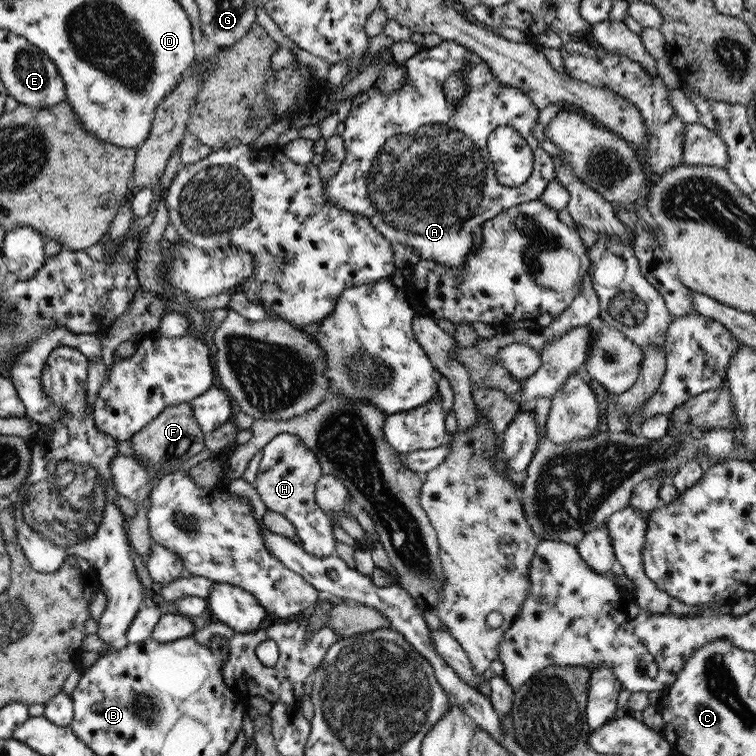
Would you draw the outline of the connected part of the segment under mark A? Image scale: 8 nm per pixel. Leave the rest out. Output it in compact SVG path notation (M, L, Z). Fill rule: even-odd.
M442 39L440 44L434 46L434 48L422 47L420 51L409 58L404 64L398 65L404 65L404 69L406 69L406 84L404 84L398 92L392 92L390 96L386 96L382 90L378 90L378 84L372 84L370 90L366 90L366 92L362 92L360 96L355 96L355 98L352 99L351 109L346 116L346 120L344 120L343 144L346 149L346 159L340 170L330 178L330 182L324 183L324 193L329 196L328 201L336 203L338 207L368 218L368 221L372 223L374 229L378 230L378 232L384 235L390 242L396 241L410 245L410 247L414 248L414 251L420 255L420 258L434 261L436 264L440 264L440 266L448 266L448 268L452 268L452 270L460 270L460 268L466 264L466 256L468 256L473 247L472 231L474 231L477 226L482 225L484 221L494 218L502 211L506 211L514 206L524 205L526 202L537 201L540 196L542 196L542 192L544 192L546 186L554 181L555 165L553 158L551 154L548 154L548 152L539 146L539 142L534 136L534 125L536 125L536 121L538 121L539 109L532 104L531 98L528 98L522 90L518 90L518 88L514 88L514 86L508 86L508 84L504 86L502 82L498 82L498 78L496 78L494 72L490 70L490 66L488 66L488 62L480 58L478 54L472 52L470 48L466 48L466 46L462 46L454 40ZM450 76L460 76L460 78L464 78L464 82L466 82L466 95L464 95L458 103L450 103L450 101L446 99L446 93L444 93L444 82L446 82ZM499 126L514 128L514 130L528 142L533 152L535 163L533 170L528 180L519 187L502 186L502 183L499 183L496 178L495 170L489 158L489 150L487 148L488 136Z

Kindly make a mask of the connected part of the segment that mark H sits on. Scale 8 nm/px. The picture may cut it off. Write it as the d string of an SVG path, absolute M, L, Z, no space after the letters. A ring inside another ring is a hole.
M289 433L274 436L261 452L258 476L252 484L268 510L280 512L292 522L300 538L299 545L310 556L324 559L335 554L333 522L315 502L316 483L323 472L314 452L301 439Z

